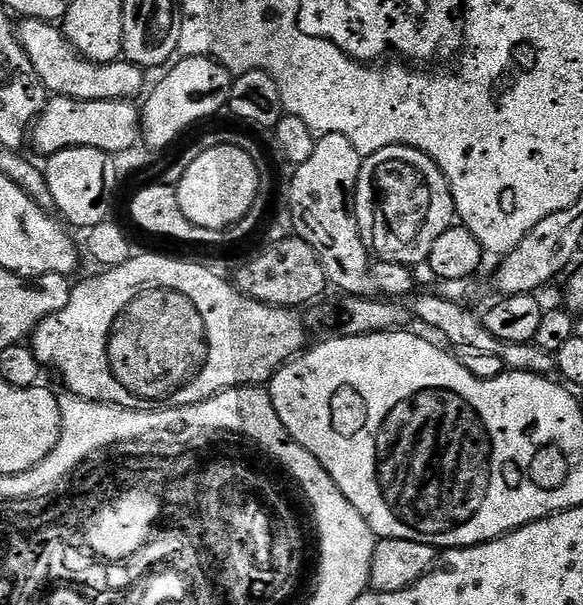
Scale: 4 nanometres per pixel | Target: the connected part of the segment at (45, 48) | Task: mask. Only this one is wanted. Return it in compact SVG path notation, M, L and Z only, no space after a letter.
M22 19L17 22L16 32L18 42L22 44L23 51L32 63L35 78L43 90L51 89L51 94L73 97L75 101L121 101L137 98L137 93L143 92L142 84L145 83L147 74L142 66L125 59L107 65L95 65L92 61L79 59L57 24Z

